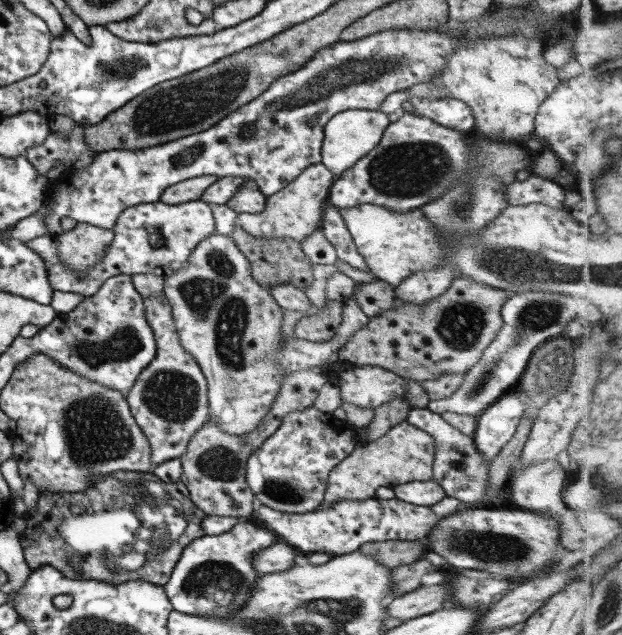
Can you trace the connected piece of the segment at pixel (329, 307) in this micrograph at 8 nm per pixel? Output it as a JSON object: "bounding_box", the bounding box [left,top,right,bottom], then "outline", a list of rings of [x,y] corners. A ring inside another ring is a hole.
{"bounding_box":[294,300,345,343],"outline":[[[326,300],[321,312],[311,313],[299,319],[294,328],[295,336],[311,343],[330,341],[343,321],[341,314],[345,309],[345,302]]]}

